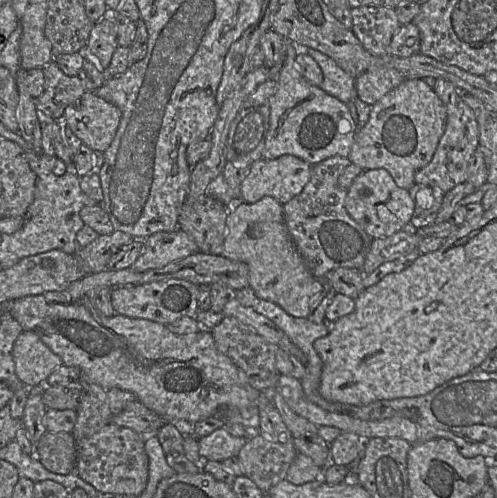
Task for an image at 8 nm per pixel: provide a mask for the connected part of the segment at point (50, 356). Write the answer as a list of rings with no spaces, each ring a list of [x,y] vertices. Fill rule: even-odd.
[[[23,331],[16,339],[12,351],[16,374],[27,387],[42,386],[50,374],[64,363],[33,331]]]

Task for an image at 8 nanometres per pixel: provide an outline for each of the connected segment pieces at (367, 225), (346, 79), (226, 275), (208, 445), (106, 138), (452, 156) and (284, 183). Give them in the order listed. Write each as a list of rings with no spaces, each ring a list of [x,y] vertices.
[[[386,169],[364,170],[349,187],[345,199],[349,215],[372,238],[391,236],[411,223],[415,203],[409,190],[400,188]]]
[[[311,48],[303,50],[319,64],[322,70],[322,90],[345,104],[358,97],[355,78],[344,71],[331,57]]]
[[[196,252],[162,268],[143,273],[140,284],[184,279],[197,285],[221,283],[234,290],[249,287],[249,268],[223,255]]]
[[[224,428],[213,431],[210,435],[198,439],[201,459],[223,461],[238,456],[240,450],[247,442],[246,437],[231,435]]]
[[[86,91],[65,109],[62,123],[92,151],[104,152],[115,138],[120,120],[118,107]]]
[[[436,79],[434,91],[447,111],[445,131],[429,164],[417,171],[415,183],[438,187],[444,193],[467,182],[467,168],[471,157],[479,147],[479,125],[473,110],[463,101],[460,92],[451,82]]]
[[[283,155],[275,159],[261,158],[250,165],[249,172],[241,183],[241,201],[252,204],[265,196],[270,196],[284,205],[302,192],[310,180],[312,167],[293,155]]]

